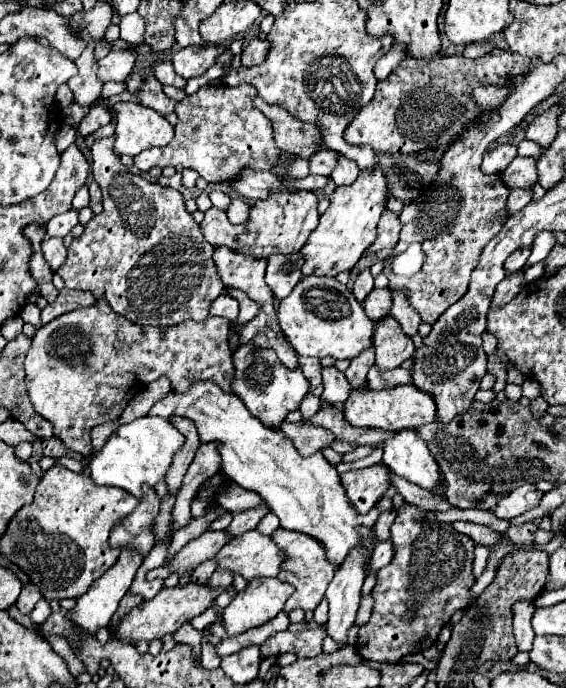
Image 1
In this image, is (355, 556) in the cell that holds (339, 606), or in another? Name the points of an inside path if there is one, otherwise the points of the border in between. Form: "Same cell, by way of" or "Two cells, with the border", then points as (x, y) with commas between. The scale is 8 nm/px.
Same cell, by way of (338, 597)

